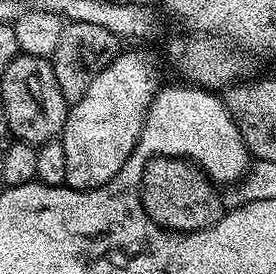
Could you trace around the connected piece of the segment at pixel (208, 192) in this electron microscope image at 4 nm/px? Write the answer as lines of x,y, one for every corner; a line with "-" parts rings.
186,158
150,160
142,172
140,202
144,205
146,216
150,216
154,224
178,234
210,228
226,212
221,191
195,162
189,162

